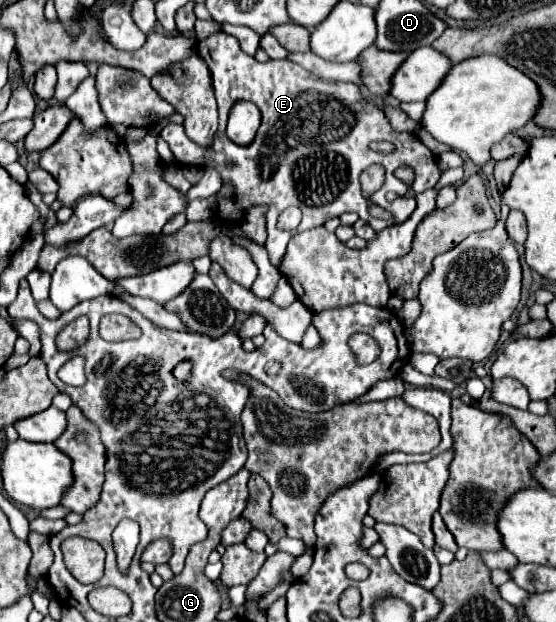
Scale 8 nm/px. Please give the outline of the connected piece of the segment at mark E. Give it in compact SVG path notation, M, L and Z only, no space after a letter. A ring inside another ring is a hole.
M214 32L212 36L198 40L196 52L206 60L212 84L218 100L220 128L216 132L210 148L194 144L180 124L168 124L160 136L168 142L174 160L184 166L216 168L222 176L222 184L232 184L232 196L218 198L216 214L222 222L240 223L250 206L268 206L266 212L266 250L272 266L280 272L282 258L286 254L286 244L292 232L282 232L276 228L278 214L290 204L300 206L302 224L298 232L324 226L326 220L336 218L344 212L356 212L374 230L384 230L390 224L404 222L416 208L416 194L434 188L440 180L440 170L436 166L434 154L412 134L398 134L392 130L388 118L374 104L360 96L356 84L332 82L318 78L290 60L270 60L266 64L244 54L234 36L226 32ZM236 100L250 100L262 112L262 124L252 144L238 146L226 136L226 118L230 106ZM370 142L392 142L394 152L388 156L374 156L368 148ZM224 162L234 162L234 168L224 170ZM382 164L386 168L386 184L372 194L372 200L392 214L392 220L378 220L368 214L366 198L360 188L360 174L372 166ZM400 166L410 166L414 170L414 182L400 182L394 172Z

